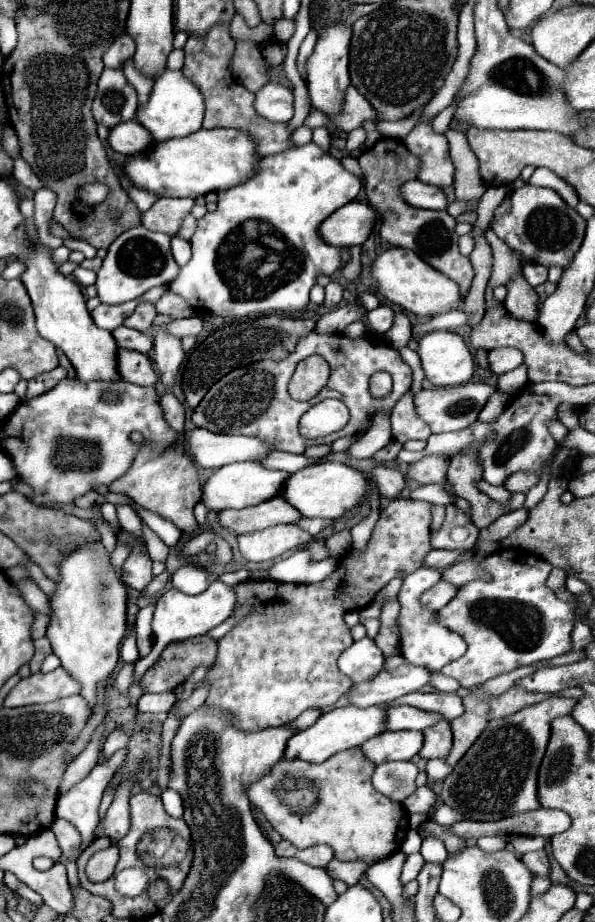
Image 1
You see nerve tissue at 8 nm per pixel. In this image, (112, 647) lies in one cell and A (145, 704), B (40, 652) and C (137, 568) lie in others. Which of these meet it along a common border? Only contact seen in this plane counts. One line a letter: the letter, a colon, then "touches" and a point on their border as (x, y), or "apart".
A: apart
B: touches (49, 644)
C: touches (122, 580)

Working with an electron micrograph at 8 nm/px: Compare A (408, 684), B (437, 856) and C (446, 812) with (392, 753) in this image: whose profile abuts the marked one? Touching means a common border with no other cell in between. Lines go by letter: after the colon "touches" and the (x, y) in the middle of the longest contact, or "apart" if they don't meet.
A: apart
B: apart
C: apart

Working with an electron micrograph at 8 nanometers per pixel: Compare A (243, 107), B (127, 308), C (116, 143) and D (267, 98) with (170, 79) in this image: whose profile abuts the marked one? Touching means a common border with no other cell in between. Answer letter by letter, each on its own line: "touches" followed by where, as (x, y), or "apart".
A: touches (199, 92)
B: apart
C: touches (146, 129)
D: apart

